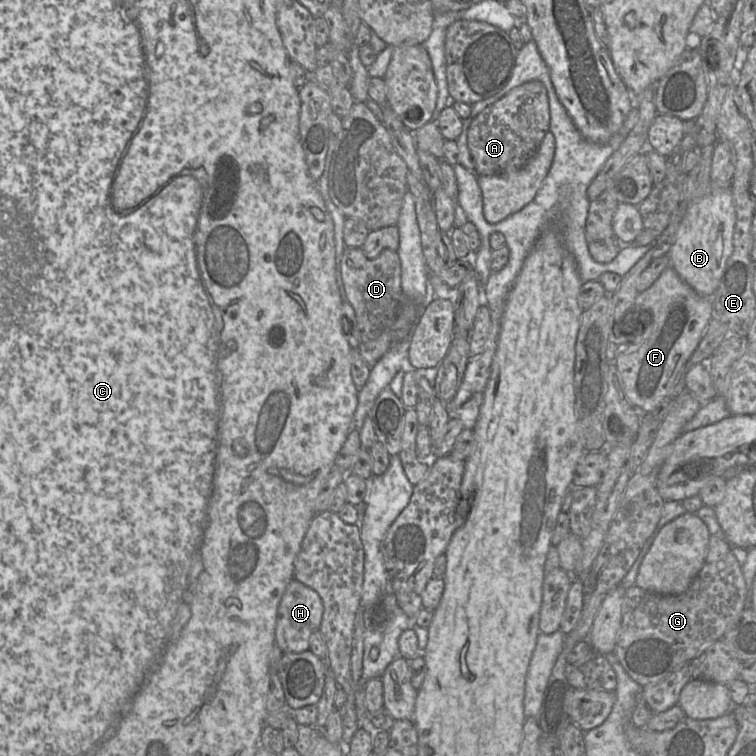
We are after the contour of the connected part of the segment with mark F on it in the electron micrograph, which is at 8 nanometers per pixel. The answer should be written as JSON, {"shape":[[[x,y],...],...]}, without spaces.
{"shape":[[[668,266],[649,288],[638,293],[633,307],[625,311],[623,321],[630,311],[639,314],[642,309],[650,312],[651,322],[636,339],[618,345],[615,363],[626,396],[638,411],[645,413],[654,410],[675,385],[681,369],[697,348],[712,318],[713,305],[711,297],[698,294],[680,278],[672,266]]]}

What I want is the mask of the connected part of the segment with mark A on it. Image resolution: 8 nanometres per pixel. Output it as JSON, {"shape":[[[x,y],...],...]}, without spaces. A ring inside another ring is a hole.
{"shape":[[[528,81],[513,88],[480,112],[469,126],[467,142],[474,162],[474,173],[489,176],[522,168],[549,131],[549,122],[547,91],[540,81]]]}

